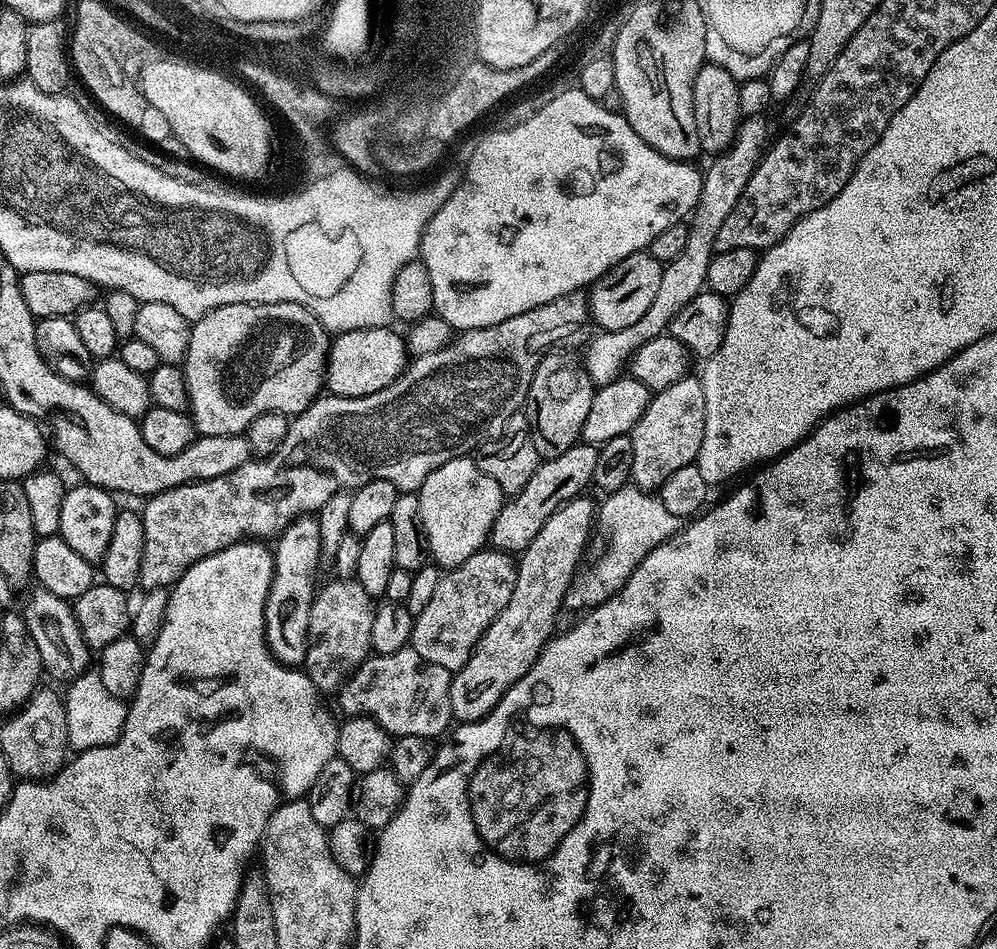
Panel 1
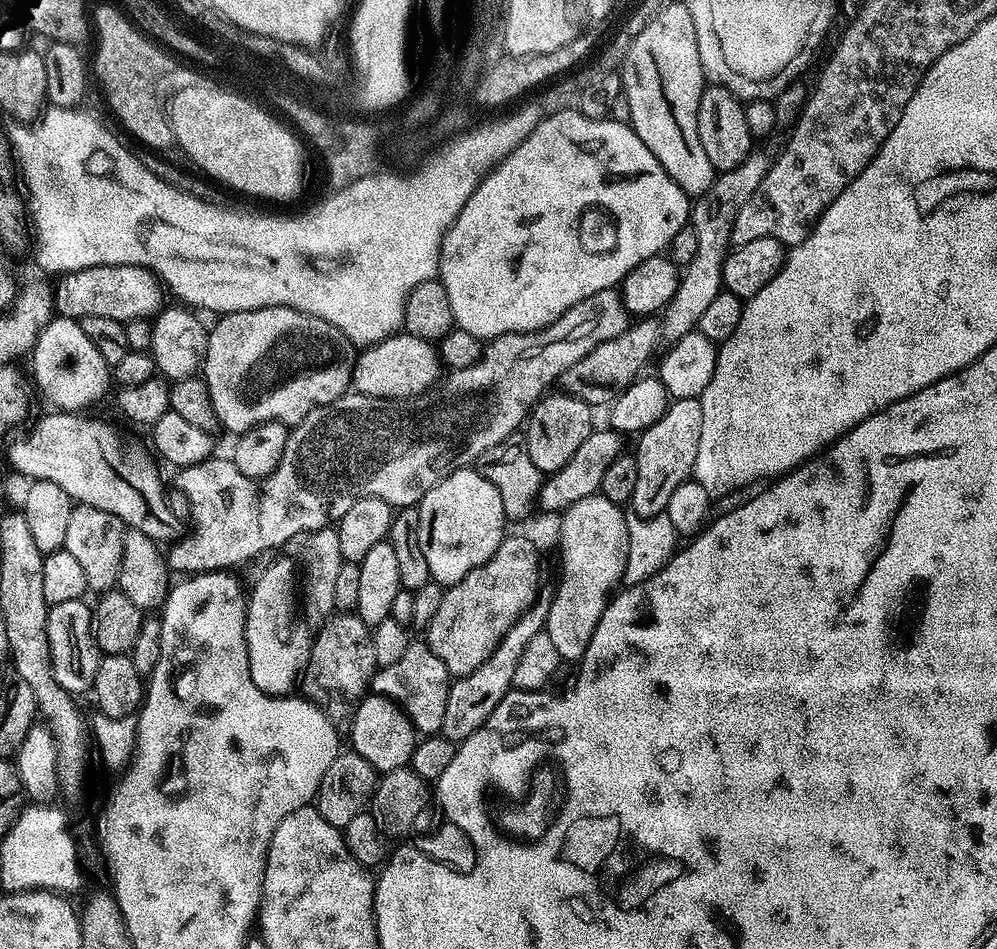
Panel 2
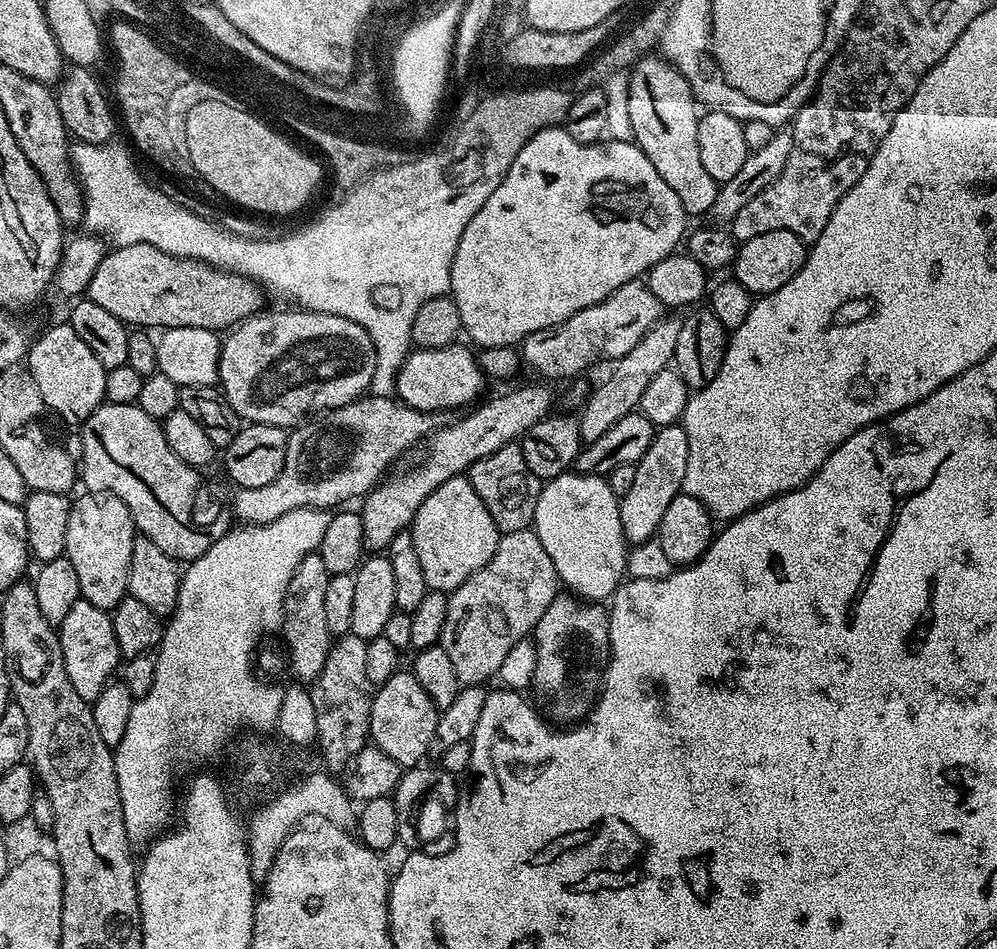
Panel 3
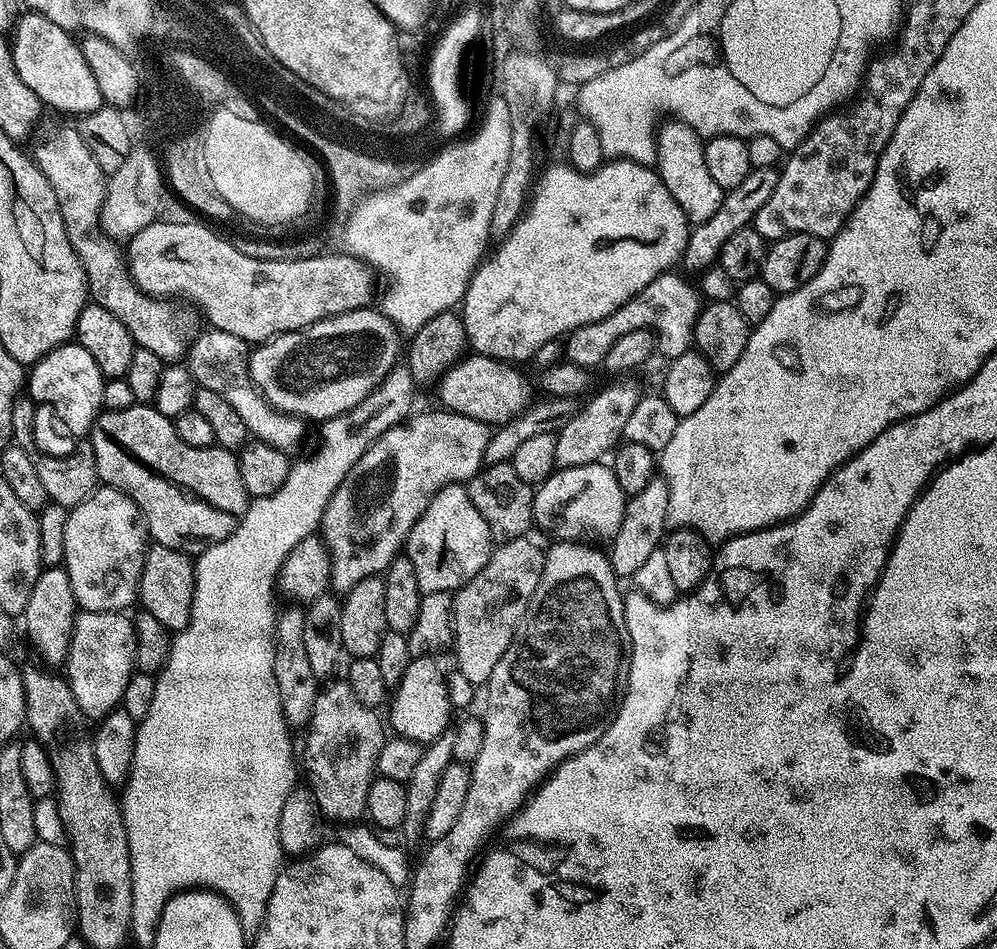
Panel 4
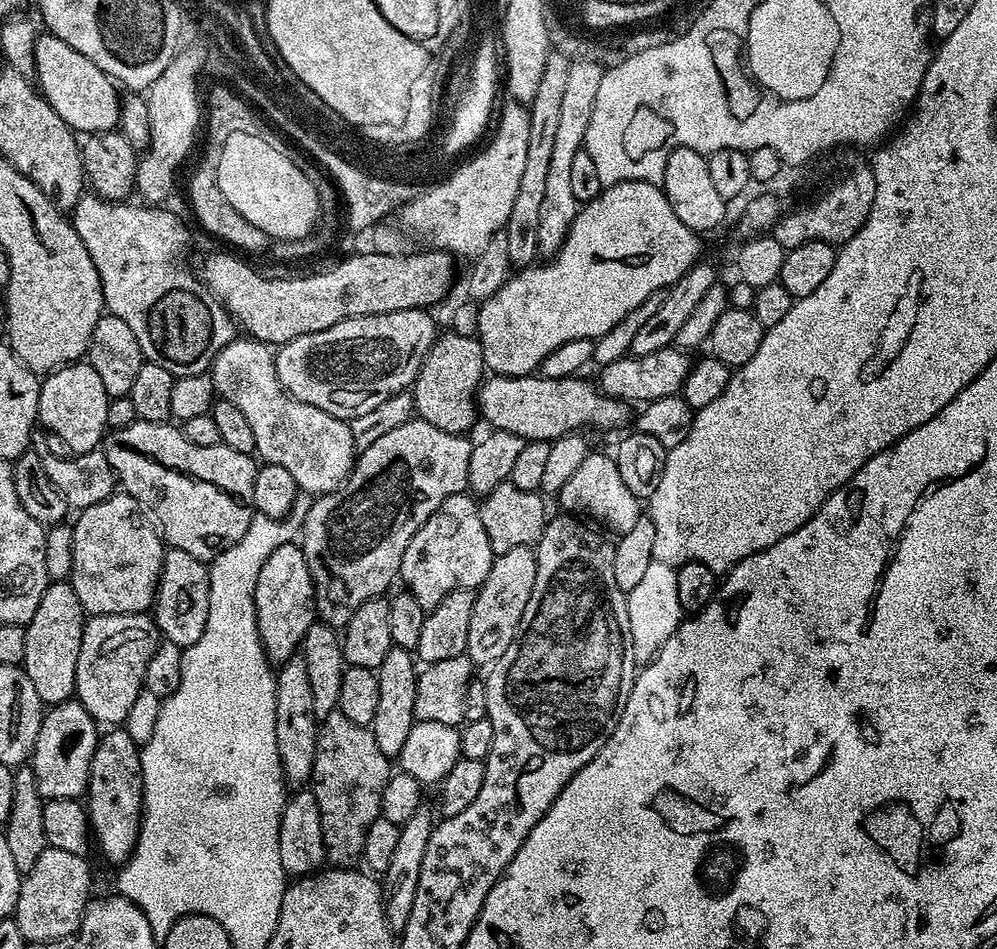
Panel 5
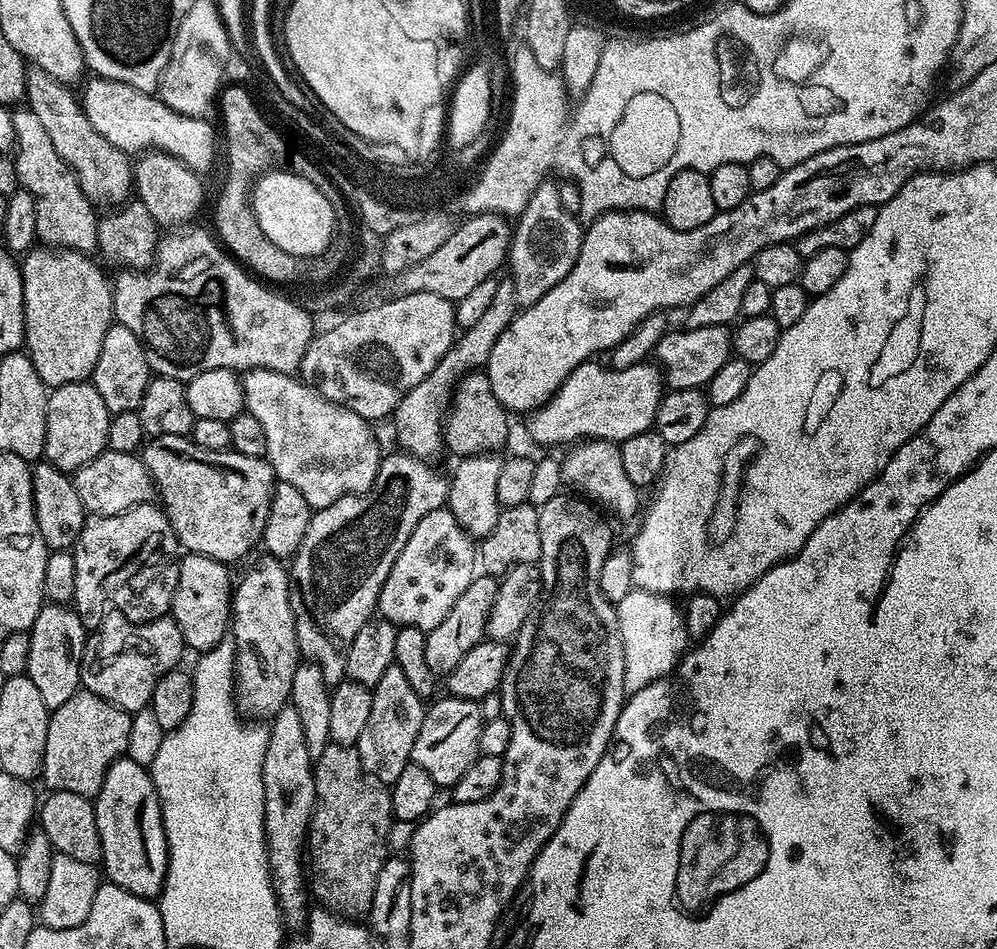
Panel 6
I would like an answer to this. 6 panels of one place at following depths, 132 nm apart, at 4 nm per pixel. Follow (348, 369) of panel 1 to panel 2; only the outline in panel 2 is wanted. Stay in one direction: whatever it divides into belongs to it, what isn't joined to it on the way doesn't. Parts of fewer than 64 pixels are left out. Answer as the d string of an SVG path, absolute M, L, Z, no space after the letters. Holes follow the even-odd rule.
M406 331L387 336L382 342L367 345L357 355L352 371L352 388L355 391L383 400L408 400L437 387L442 376L440 353L433 341L414 338Z

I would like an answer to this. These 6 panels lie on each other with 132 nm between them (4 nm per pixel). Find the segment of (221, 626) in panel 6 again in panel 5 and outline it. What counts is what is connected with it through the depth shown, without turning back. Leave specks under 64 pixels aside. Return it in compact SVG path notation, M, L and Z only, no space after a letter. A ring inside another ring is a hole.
M168 548L164 553L160 582L156 586L154 619L156 628L164 640L178 645L180 649L194 646L206 630L206 614L210 614L210 574L209 565L203 560L186 554L186 550Z

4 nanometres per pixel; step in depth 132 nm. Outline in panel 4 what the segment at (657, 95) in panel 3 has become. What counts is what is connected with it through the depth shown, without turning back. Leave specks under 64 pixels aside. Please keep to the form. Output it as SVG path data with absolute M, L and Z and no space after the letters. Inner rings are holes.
M672 118L669 124L661 123L656 133L656 172L662 178L666 190L670 190L674 202L682 206L682 214L686 214L689 225L695 226L706 222L718 210L725 189L714 182L710 170L706 167L705 141L689 124L679 118Z

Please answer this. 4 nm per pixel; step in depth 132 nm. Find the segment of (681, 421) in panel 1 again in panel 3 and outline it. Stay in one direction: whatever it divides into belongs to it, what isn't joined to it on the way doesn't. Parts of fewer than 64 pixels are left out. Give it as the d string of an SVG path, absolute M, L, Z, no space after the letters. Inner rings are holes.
M679 423L663 425L650 442L650 450L635 464L634 486L630 494L619 497L620 517L624 523L624 538L629 545L644 544L659 533L666 506L679 496L686 478L690 458L690 442L686 430Z

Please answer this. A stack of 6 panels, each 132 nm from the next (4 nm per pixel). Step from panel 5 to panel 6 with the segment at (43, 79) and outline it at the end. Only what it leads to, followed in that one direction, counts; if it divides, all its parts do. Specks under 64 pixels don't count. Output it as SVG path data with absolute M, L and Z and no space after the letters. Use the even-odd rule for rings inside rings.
M96 76L84 88L82 95L82 105L86 118L90 120L90 126L106 138L114 146L118 146L129 154L140 154L145 150L155 150L165 152L174 158L181 160L187 168L194 169L201 174L207 173L206 170L216 160L216 140L218 144L218 132L207 124L207 119L199 116L183 116L161 102L159 95L143 92L134 86L126 86L126 82L108 80L104 76Z

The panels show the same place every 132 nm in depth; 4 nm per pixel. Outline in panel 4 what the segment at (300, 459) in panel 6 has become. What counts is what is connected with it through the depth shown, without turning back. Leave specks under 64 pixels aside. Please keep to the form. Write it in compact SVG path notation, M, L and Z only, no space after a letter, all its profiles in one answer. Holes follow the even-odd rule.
M204 330L188 348L186 363L199 387L222 394L222 398L226 398L226 402L230 402L230 406L238 410L242 422L246 422L249 433L255 439L291 453L292 448L298 447L304 436L305 421L299 416L287 416L285 412L277 412L276 407L253 387L252 380L248 377L249 355L249 345L242 338L234 338L234 334L225 332Z

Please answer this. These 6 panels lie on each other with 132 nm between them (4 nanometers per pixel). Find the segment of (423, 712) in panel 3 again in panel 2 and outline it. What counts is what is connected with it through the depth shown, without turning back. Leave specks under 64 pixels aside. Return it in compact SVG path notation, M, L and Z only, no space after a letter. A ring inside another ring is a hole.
M381 694L365 695L350 717L351 724L351 751L366 758L366 762L370 762L370 766L374 766L377 773L393 772L411 765L412 755L418 743L418 731L410 717L395 700Z

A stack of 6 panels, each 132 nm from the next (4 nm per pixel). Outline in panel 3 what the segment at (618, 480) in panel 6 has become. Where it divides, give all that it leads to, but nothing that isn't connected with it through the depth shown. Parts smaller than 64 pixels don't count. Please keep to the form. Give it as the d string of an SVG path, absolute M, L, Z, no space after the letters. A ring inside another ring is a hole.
M569 470L547 481L541 487L538 510L532 522L538 542L542 542L546 554L550 554L550 562L554 562L556 575L569 593L575 594L584 602L604 602L620 587L628 570L630 545L624 538L619 499L614 490L610 490L605 477L586 476L583 472Z

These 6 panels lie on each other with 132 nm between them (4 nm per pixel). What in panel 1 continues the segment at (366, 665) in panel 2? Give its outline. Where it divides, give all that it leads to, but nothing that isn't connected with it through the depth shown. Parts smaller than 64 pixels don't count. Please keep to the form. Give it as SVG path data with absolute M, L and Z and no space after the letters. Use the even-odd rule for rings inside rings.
M355 578L332 581L315 593L310 606L308 649L302 670L312 679L321 693L335 693L341 689L356 668L362 666L372 652L370 629L374 623L374 598L362 590Z

